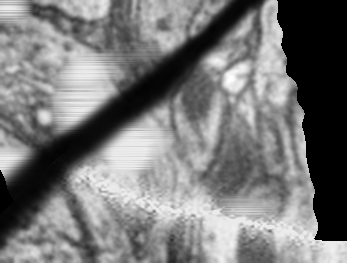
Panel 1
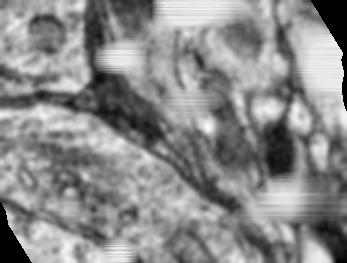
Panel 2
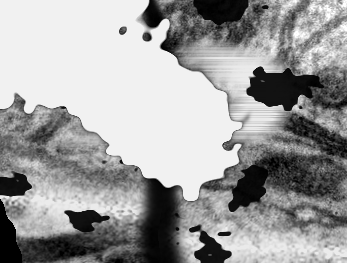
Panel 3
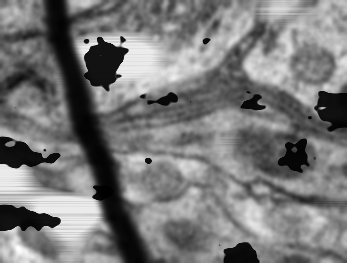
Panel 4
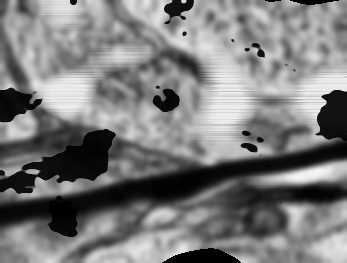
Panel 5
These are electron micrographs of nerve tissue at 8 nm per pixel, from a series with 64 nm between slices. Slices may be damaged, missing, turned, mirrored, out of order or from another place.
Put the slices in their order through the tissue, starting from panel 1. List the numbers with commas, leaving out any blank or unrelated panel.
1, 5, 2, 4, 3

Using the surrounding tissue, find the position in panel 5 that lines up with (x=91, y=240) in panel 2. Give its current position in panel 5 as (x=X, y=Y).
(x=168, y=44)

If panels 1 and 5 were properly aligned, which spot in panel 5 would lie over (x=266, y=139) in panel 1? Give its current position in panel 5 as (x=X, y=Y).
(x=213, y=226)

